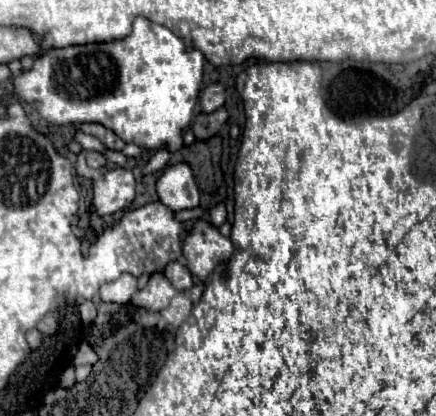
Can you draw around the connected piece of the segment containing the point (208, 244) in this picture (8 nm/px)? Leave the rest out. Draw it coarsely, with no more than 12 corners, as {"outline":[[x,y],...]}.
{"outline":[[198,220],[184,240],[188,270],[206,282],[232,256],[230,238]]}

